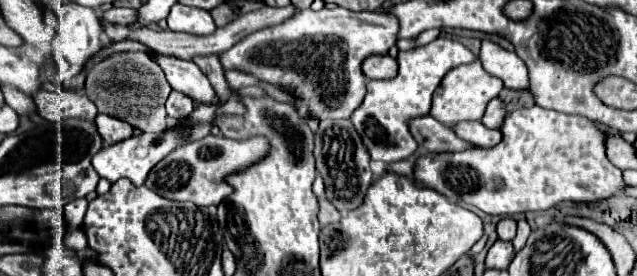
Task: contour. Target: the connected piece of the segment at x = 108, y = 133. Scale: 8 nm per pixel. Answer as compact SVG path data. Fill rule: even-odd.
M98 114L94 118L96 122L96 128L98 128L98 134L102 136L104 142L108 144L114 144L118 140L124 140L128 136L132 136L132 126L124 120L118 120L114 116L106 116L106 114Z

